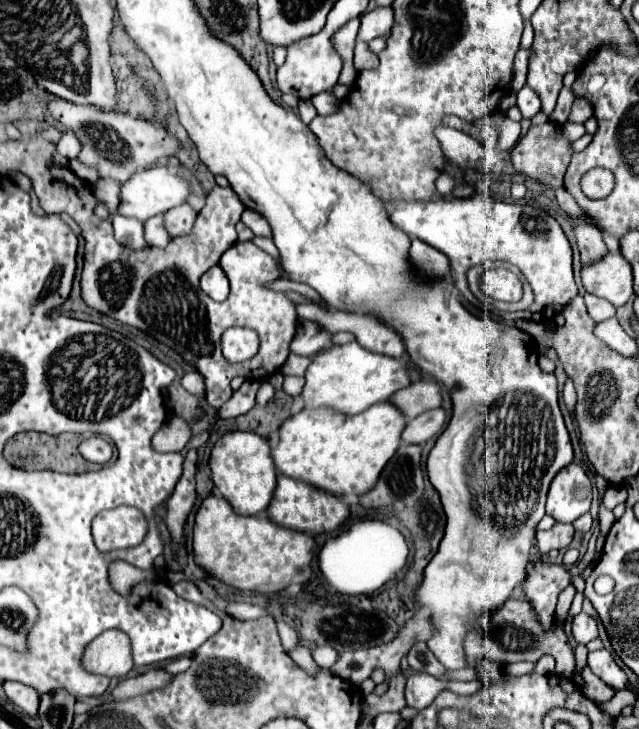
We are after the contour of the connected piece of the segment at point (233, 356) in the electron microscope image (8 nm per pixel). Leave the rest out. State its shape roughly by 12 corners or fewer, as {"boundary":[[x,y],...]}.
{"boundary":[[250,329],[223,333],[224,357],[232,363],[256,355],[258,337]]}

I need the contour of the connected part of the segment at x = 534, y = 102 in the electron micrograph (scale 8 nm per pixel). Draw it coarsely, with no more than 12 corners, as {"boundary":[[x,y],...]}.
{"boundary":[[528,85],[518,91],[522,117],[540,111],[540,99]]}

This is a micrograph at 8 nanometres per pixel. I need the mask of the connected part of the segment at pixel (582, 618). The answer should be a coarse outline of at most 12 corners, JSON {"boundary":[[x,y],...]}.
{"boundary":[[580,613],[572,621],[578,643],[598,637],[598,625],[590,615]]}

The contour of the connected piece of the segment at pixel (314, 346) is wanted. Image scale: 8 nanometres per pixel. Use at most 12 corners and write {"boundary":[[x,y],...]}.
{"boundary":[[300,319],[290,349],[314,357],[330,349],[332,333]]}

